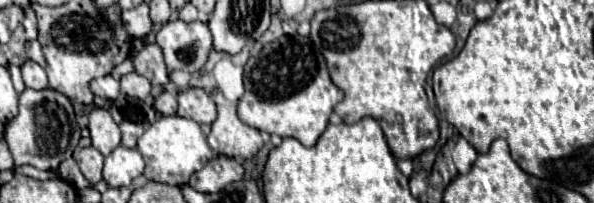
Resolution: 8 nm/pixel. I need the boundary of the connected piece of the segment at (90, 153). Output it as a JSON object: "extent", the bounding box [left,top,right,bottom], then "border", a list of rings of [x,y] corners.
{"extent":[75,146,103,186],"border":[[[89,146],[89,148],[77,148],[75,150],[75,160],[83,172],[83,176],[95,186],[101,180],[101,170],[103,170],[103,154]]]}

